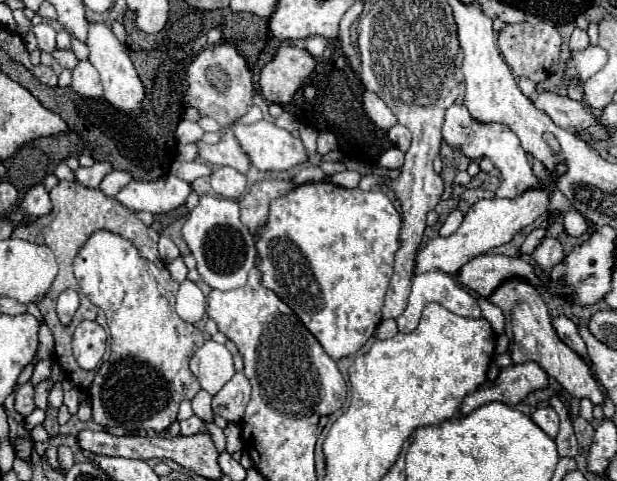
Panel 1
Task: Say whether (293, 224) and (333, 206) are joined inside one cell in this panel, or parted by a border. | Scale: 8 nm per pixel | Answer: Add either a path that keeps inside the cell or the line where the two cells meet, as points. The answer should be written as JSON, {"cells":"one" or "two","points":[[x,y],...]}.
{"cells":"one","points":[[295,226]]}

